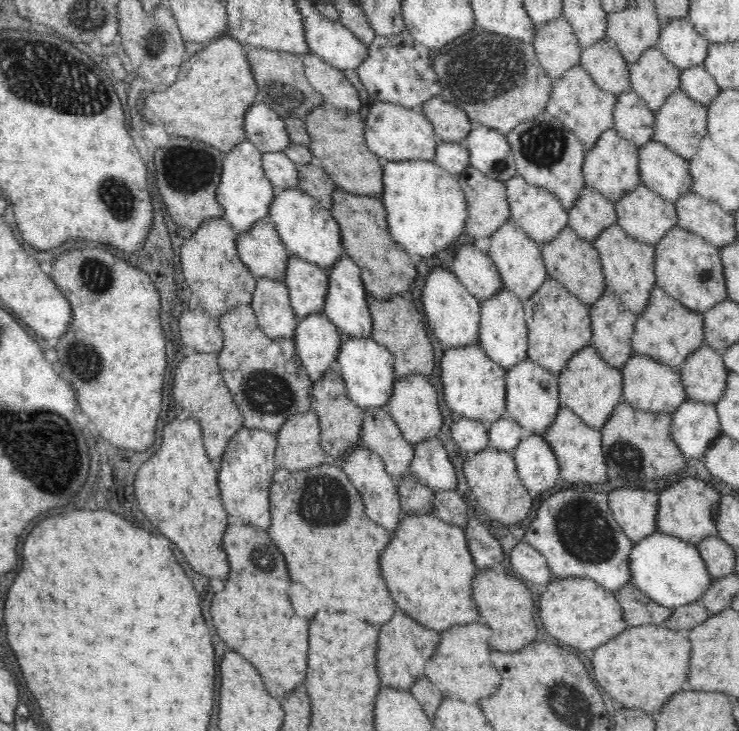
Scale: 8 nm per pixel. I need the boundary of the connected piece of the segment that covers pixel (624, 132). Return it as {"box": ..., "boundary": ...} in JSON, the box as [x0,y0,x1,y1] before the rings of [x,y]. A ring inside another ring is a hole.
{"box":[611,88,654,147],"boundary":[[[632,88],[615,96],[614,112],[611,114],[614,116],[614,130],[623,139],[637,147],[653,140],[654,112]]]}

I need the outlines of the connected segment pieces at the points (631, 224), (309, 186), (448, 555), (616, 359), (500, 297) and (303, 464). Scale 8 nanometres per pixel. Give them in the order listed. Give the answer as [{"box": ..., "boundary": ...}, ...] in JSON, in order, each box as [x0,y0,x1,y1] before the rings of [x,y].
[{"box":[614,184,677,245],"boundary":[[[640,184],[614,202],[617,224],[627,235],[638,241],[655,245],[677,225],[675,202],[662,198],[657,192]]]},{"box":[298,163,338,211],"boundary":[[[318,163],[300,164],[298,168],[298,188],[318,200],[322,207],[330,211],[331,193],[338,188]]]},{"box":[380,513,481,632],"boundary":[[[406,513],[399,518],[398,532],[380,556],[382,576],[396,604],[413,619],[436,632],[451,625],[481,620],[471,598],[471,578],[478,572],[468,549],[464,528],[430,513]]]},{"box":[588,290,636,371],"boundary":[[[606,290],[602,296],[588,306],[591,317],[591,347],[608,364],[619,371],[626,364],[627,358],[634,353],[631,348],[631,336],[636,330],[636,313],[630,311],[627,306],[612,292]]]},{"box":[478,288,527,369],"boundary":[[[500,288],[479,302],[478,345],[484,353],[502,368],[510,369],[527,357],[527,325],[525,309],[520,297],[508,288]]]},{"box":[275,410,329,471],"boundary":[[[312,410],[290,416],[275,434],[275,463],[289,471],[323,465],[329,460],[320,444],[318,415]]]}]

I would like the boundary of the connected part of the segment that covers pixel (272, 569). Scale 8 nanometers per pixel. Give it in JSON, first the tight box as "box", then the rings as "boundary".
{"box":[210,525,308,698],"boundary":[[[228,525],[223,536],[232,574],[226,580],[226,590],[216,594],[220,604],[212,604],[210,608],[216,632],[230,648],[234,648],[234,652],[242,652],[242,656],[252,662],[274,698],[286,697],[286,692],[290,692],[290,688],[298,688],[302,684],[302,676],[306,676],[308,652],[308,620],[298,618],[290,598],[286,596],[286,584],[290,584],[290,576],[286,576],[286,562],[282,560],[282,552],[278,552],[276,544],[270,540],[270,535],[262,528]]]}

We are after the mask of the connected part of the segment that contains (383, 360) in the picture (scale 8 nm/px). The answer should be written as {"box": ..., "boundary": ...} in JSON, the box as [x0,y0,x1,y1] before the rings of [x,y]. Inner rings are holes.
{"box":[335,335,397,409],"boundary":[[[342,335],[341,342],[335,362],[350,400],[363,409],[385,408],[392,394],[392,385],[397,380],[393,367],[394,356],[370,337],[348,338]]]}

